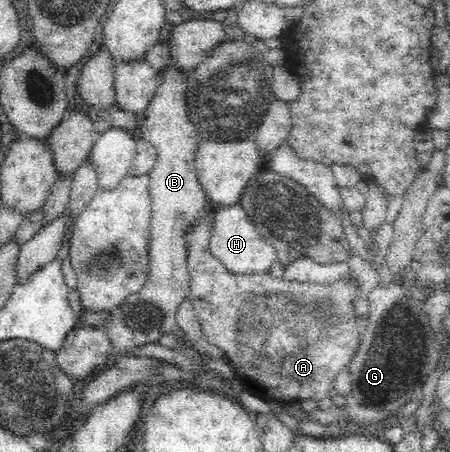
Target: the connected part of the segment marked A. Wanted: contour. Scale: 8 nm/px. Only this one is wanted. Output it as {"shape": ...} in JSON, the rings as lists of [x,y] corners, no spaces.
{"shape":[[[208,211],[200,225],[194,226],[187,235],[191,287],[188,298],[202,323],[206,339],[222,348],[225,358],[236,371],[235,378],[248,393],[278,403],[324,400],[333,389],[333,380],[348,367],[360,344],[363,325],[353,307],[357,283],[351,276],[351,270],[348,276],[327,286],[286,282],[282,277],[272,277],[270,273],[234,276],[211,254],[211,212]]]}

